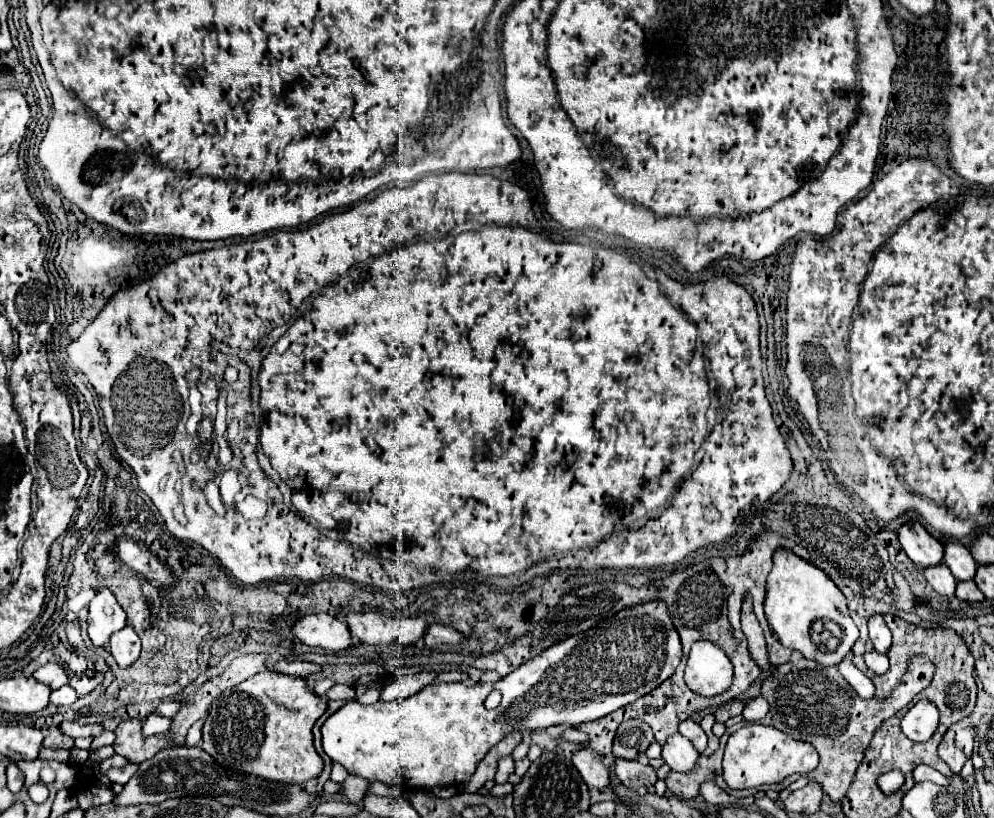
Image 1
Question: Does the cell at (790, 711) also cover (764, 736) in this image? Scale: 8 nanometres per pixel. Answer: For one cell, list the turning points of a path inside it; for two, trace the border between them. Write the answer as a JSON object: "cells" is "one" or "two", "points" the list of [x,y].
{"cells":"two","points":[[760,722],[785,732],[785,734],[792,736],[795,740],[812,744],[817,749],[820,759]]}

